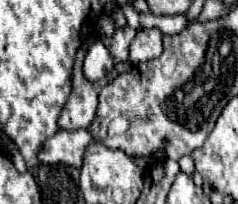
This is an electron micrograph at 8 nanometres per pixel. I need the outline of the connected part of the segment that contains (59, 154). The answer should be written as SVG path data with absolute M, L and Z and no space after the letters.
M59 129L51 139L45 141L45 145L39 153L39 161L81 167L85 149L91 141L93 139L91 139L91 133L87 129L77 129L77 131Z

